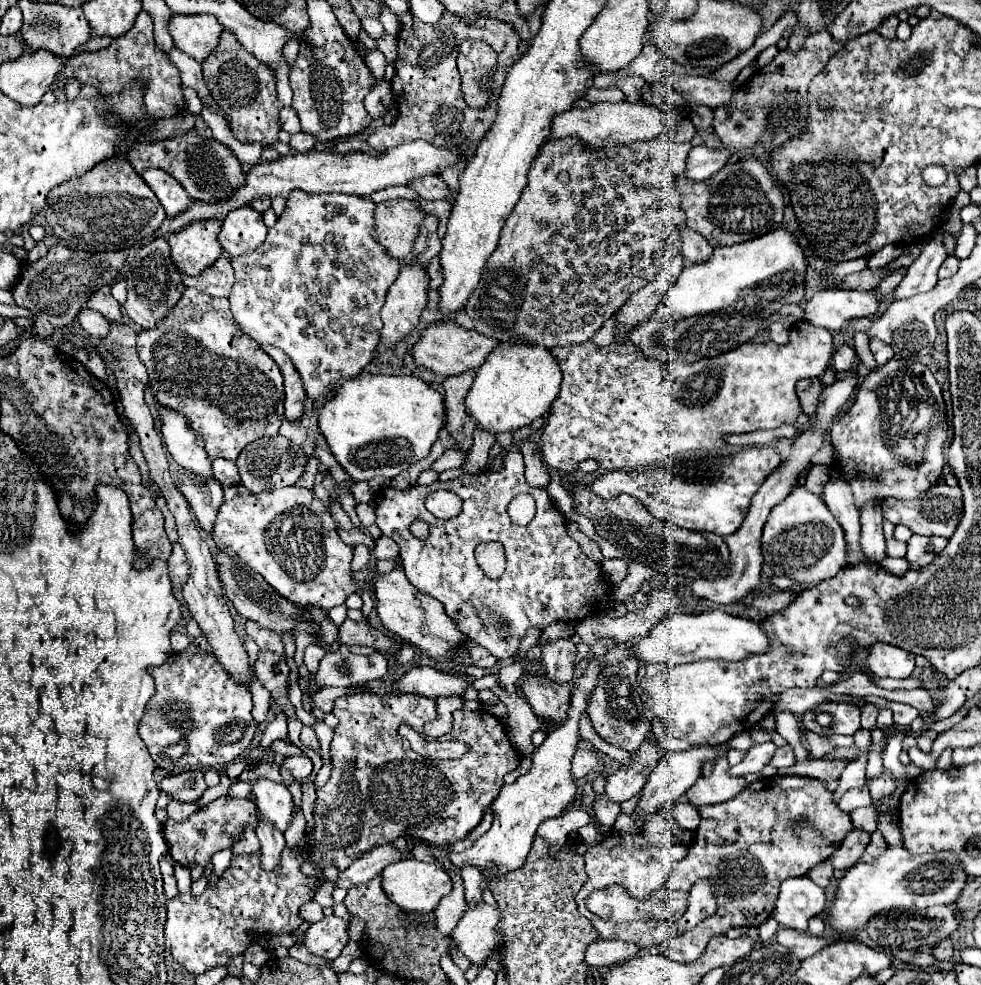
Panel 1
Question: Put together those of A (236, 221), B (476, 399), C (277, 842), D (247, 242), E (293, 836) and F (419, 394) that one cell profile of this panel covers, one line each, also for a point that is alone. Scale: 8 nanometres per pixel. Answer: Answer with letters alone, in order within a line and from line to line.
A D
B
C
E
F

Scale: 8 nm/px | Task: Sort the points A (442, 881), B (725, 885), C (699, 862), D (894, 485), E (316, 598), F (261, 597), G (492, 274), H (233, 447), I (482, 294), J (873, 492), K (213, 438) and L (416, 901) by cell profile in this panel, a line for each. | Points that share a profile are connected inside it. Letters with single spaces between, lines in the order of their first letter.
A L
B C
D J
E
F
G I
H K

